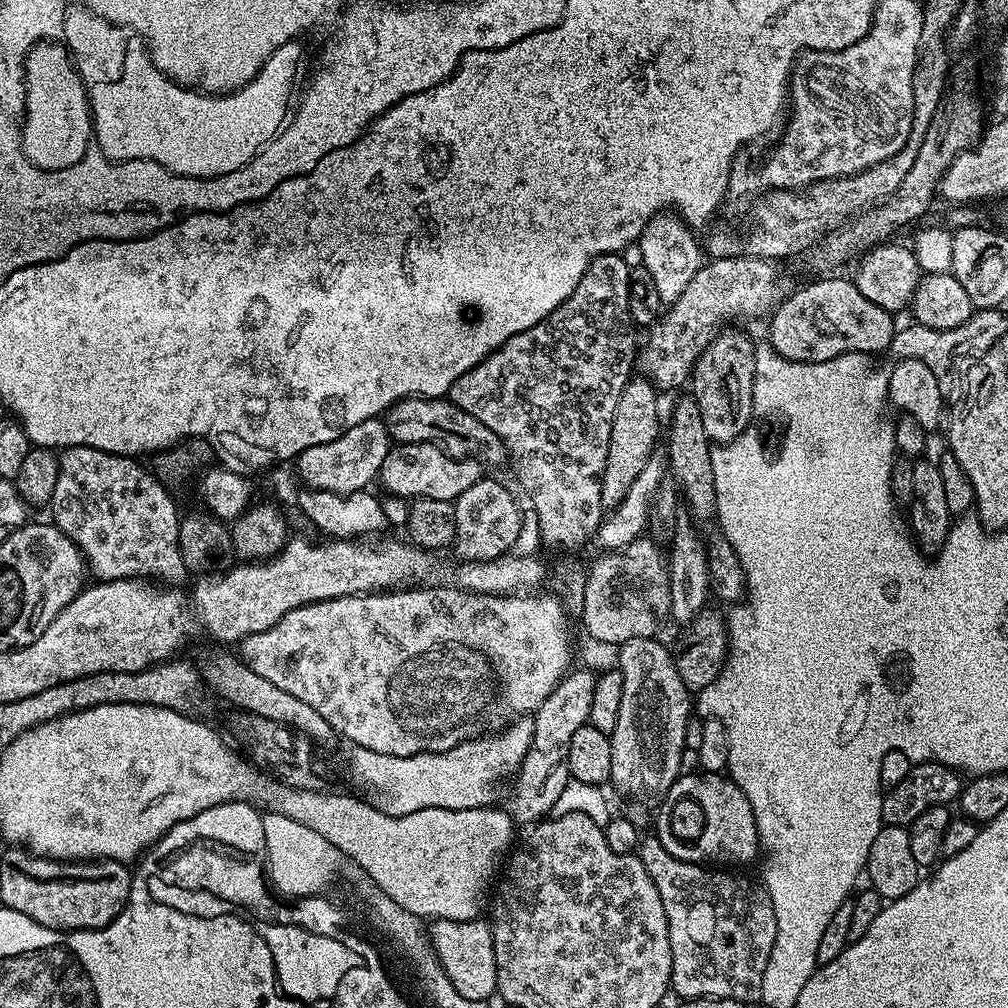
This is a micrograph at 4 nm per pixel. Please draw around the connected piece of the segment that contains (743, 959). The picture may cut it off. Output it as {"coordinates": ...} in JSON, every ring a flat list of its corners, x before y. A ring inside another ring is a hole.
{"coordinates":[[648,834,641,839,638,845,638,855,642,866,646,866,646,874,658,886,658,894,662,894,662,906,666,906,666,922,670,930,670,950,672,951,672,983,670,985,673,993,677,992,684,1000,703,1000,711,998,713,1000,760,1000,760,987,762,986,762,974,766,970,766,962,772,953,774,938,776,937,776,919,774,918,774,906,768,897,768,889,759,883,751,884,748,880,743,880,740,876,731,876,728,872,711,872,711,867,704,864,691,864,689,860,679,860,674,858,662,846,662,842,654,834]]}

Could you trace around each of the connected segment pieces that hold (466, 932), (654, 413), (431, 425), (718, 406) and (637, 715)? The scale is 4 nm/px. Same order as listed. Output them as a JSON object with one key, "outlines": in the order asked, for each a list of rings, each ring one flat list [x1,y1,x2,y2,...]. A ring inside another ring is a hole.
{"outlines":[[[484,918,475,920,433,919,431,924,432,949,436,951,436,959,440,961,441,969,449,976,454,988,465,998,491,1001,497,995,497,991,494,938,489,921]],[[636,374,629,379,628,384,622,390,618,398,618,406,614,406,614,422,610,426,610,442,608,443,608,453,606,454,606,466,600,479,600,489,602,490,602,509,611,510,616,508,630,494,630,486,634,486,634,478,642,474,642,466,654,455,652,448,656,444,656,439,662,436,662,416,656,409,656,396,658,390]],[[407,396,406,399,397,400,396,403,392,404,388,411,383,413,382,419,389,437,396,444,435,444,443,448,449,456,475,460,484,466,487,466,487,464,505,463,504,444,498,438,498,434,494,434,494,430,482,426,482,422,478,422,478,418,466,414,461,408,455,408,451,400,447,398]],[[721,331,702,350,690,377,690,394,698,402,702,426,713,445,729,444,752,420,752,387,756,381,757,345,744,332]],[[647,636,619,645,622,702,618,726,610,733,611,787,628,796,653,801,664,797,681,775,680,759,688,736,688,708,690,712,690,693,682,678,678,678,673,653,669,649,667,652,658,641]]]}

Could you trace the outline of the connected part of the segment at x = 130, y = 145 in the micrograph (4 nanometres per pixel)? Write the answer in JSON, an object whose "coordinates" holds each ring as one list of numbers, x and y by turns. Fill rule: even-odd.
{"coordinates":[[299,39,282,42,282,46,278,46,278,50,274,50,274,54,270,54,270,58,266,58,266,62,249,84,244,84,235,92,225,92,223,94,205,94,199,90,189,90,183,83,180,83,180,85,175,84,172,80,167,80,160,73,161,69,152,63,151,56,140,56,140,52,136,52,136,48,132,48,132,52,128,52,128,60,124,60,124,76,120,76,120,80,116,80,116,84,108,84,108,78,104,78,104,84,92,84,92,92,87,96,94,129,94,140,96,144,97,142,100,143,97,144,99,151,103,152,105,157,113,162,149,160,159,168,164,168,176,176,197,176,200,180,207,180,210,176,225,176,242,166,246,166,262,151,264,145,276,139,289,117,290,104,288,108,288,98,292,92,292,82,296,78,296,63,299,62,300,55,304,52,304,48,300,43]]}

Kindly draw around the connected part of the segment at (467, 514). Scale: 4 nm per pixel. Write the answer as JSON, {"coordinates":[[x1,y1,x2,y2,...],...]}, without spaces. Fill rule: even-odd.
{"coordinates":[[482,478,455,500,456,539,454,549,464,562,499,560,515,549,518,530,522,526,522,509,496,480]]}

